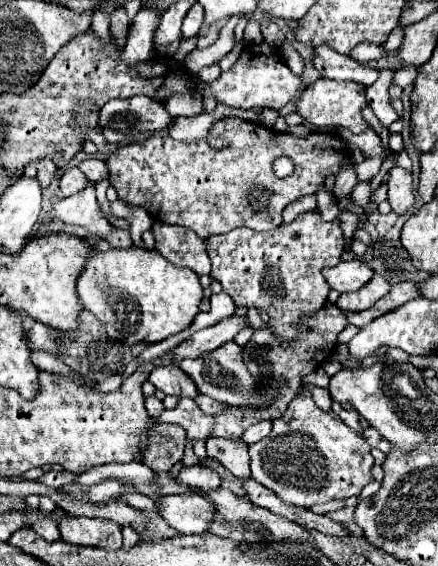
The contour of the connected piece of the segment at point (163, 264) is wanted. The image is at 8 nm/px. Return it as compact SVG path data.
M139 247L91 251L77 293L83 307L107 327L107 335L127 345L151 345L185 331L199 313L203 299L203 287L195 271L173 265L159 251Z

